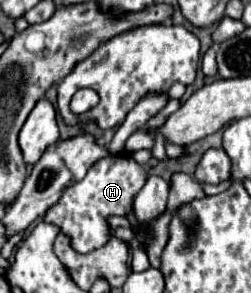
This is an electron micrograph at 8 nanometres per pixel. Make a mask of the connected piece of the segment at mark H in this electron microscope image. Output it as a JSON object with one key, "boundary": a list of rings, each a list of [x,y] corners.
{"boundary":[[[131,153],[107,155],[95,161],[81,181],[63,191],[61,199],[47,209],[43,221],[57,225],[59,231],[71,239],[71,247],[77,253],[91,253],[111,239],[111,227],[107,219],[133,211],[133,199],[141,191],[145,181],[147,169],[139,165]]]}

